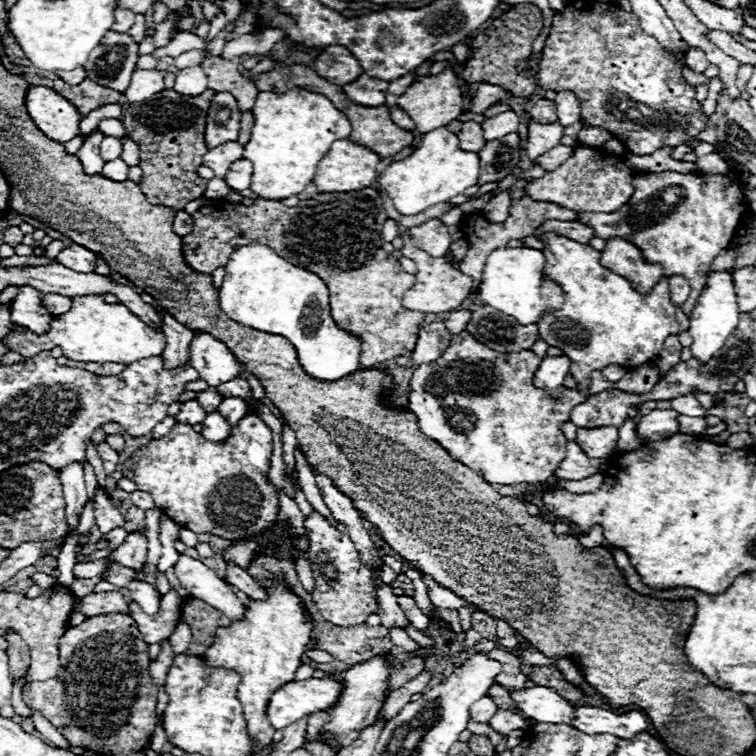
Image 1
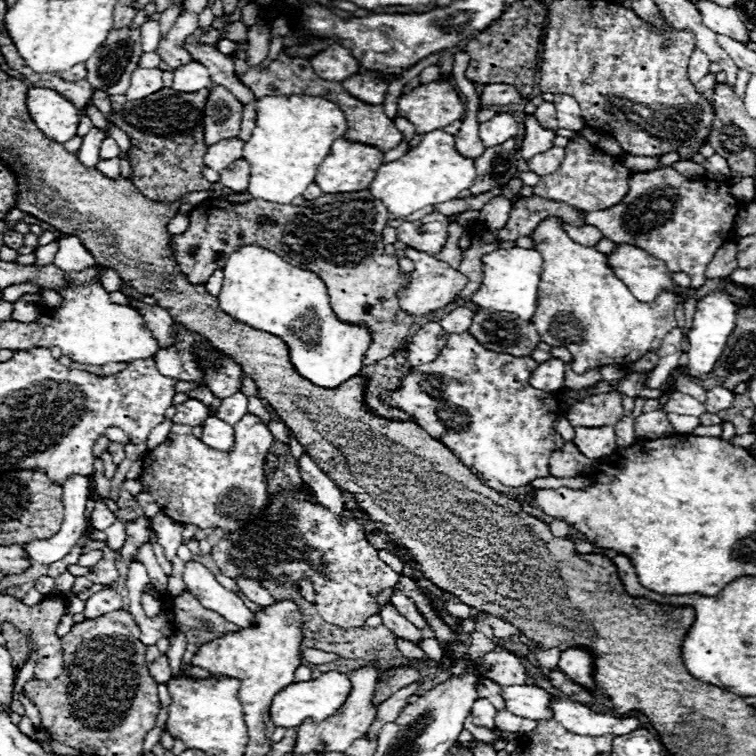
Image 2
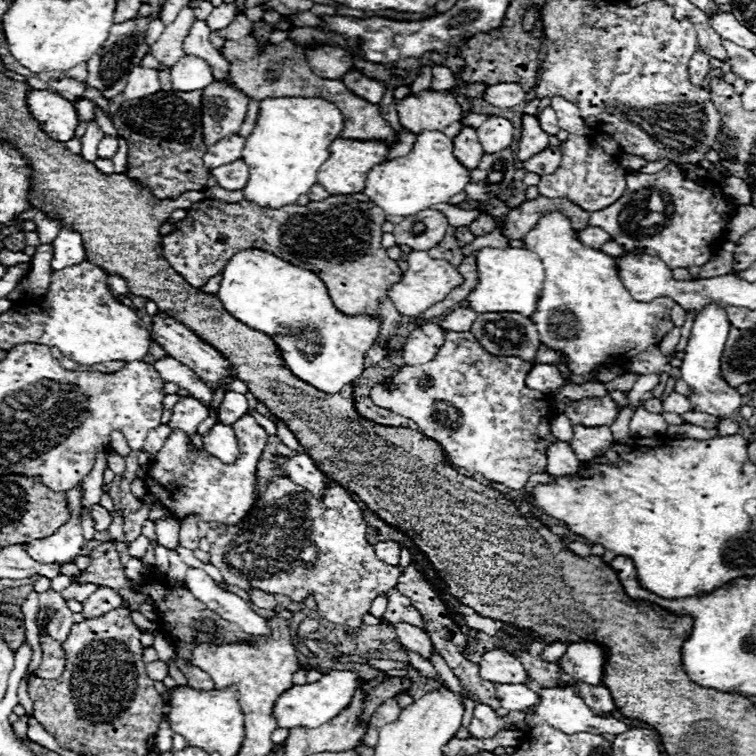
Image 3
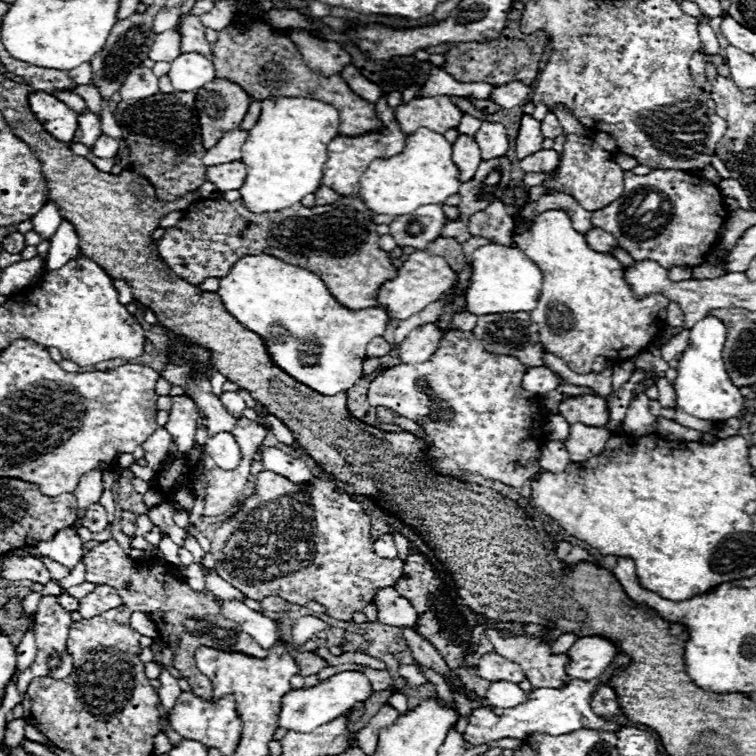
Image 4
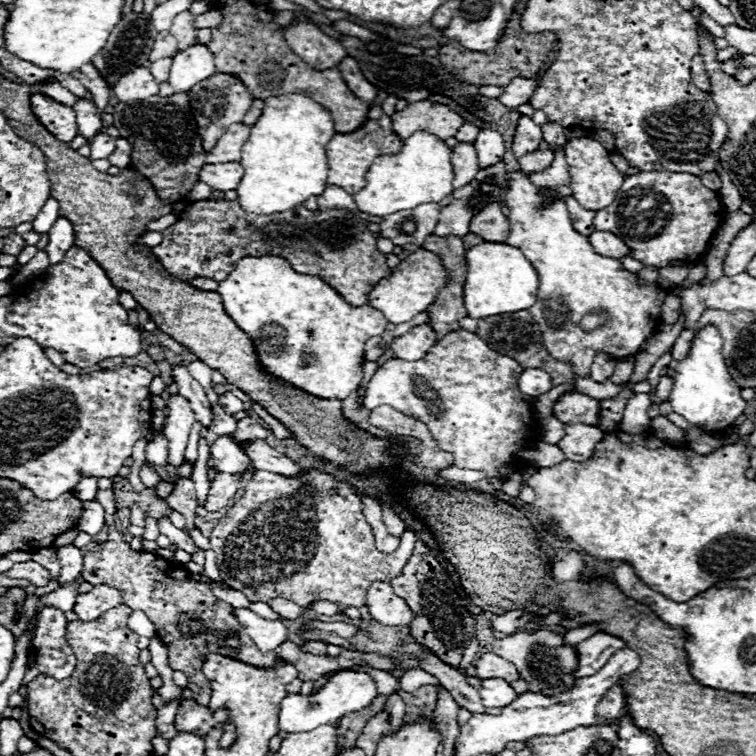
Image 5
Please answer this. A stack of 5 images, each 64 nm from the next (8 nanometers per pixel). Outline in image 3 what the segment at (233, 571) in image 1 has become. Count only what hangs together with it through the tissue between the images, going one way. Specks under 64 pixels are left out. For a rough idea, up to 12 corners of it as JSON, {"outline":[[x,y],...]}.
{"outline":[[258,590],[250,594],[252,604],[258,608],[274,610],[276,598],[260,594]]}

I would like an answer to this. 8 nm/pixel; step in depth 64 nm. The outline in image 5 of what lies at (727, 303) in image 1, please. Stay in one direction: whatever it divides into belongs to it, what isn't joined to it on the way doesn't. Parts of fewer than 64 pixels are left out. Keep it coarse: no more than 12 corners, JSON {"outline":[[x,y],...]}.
{"outline":[[714,326],[674,368],[670,404],[688,424],[724,432],[744,414]]}

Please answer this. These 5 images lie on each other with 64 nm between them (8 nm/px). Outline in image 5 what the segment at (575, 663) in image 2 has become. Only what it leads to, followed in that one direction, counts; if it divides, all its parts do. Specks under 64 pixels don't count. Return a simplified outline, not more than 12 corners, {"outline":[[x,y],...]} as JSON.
{"outline":[[606,632],[576,644],[578,676],[592,676],[626,644]]}

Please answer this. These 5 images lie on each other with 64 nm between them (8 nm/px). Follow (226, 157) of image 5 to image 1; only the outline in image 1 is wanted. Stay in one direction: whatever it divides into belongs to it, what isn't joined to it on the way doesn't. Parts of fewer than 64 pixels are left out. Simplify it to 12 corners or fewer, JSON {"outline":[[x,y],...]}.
{"outline":[[226,142],[206,152],[202,164],[224,178],[242,158],[242,144]]}

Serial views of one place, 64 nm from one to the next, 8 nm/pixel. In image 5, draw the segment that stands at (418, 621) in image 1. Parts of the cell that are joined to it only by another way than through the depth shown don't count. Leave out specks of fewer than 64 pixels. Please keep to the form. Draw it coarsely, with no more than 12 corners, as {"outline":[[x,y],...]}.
{"outline":[[374,582],[366,608],[386,626],[408,626],[412,610],[390,582]]}

